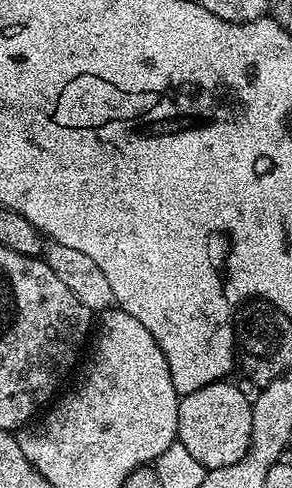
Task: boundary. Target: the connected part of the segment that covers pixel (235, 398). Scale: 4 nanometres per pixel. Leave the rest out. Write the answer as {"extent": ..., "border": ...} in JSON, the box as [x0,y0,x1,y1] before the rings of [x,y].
{"extent":[177,382,252,470],"border":[[[224,382],[220,388],[220,412],[188,412],[178,414],[177,441],[194,454],[206,470],[223,470],[247,454],[252,429],[252,400],[236,384]]]}

